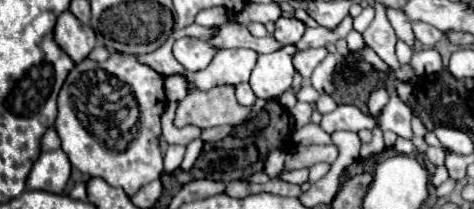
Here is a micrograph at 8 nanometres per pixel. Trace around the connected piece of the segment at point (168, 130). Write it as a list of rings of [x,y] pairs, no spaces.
[[[171,102],[165,106],[165,110],[161,116],[161,136],[167,144],[187,146],[193,140],[200,138],[201,130],[196,126],[186,126],[183,128],[175,128],[173,126],[173,116],[175,116],[178,104],[178,102]]]

